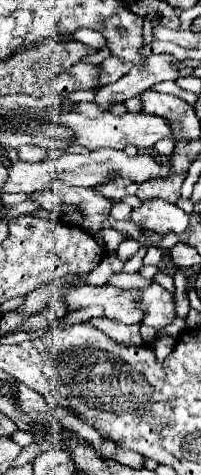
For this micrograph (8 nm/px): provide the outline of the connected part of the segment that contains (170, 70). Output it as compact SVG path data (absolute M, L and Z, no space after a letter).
M172 54L148 56L144 60L144 66L134 66L120 80L102 86L98 90L96 104L100 104L106 110L112 104L118 104L118 102L124 102L128 98L142 94L144 90L152 88L154 84L158 84L162 80L176 80L180 76L176 62L178 60Z

